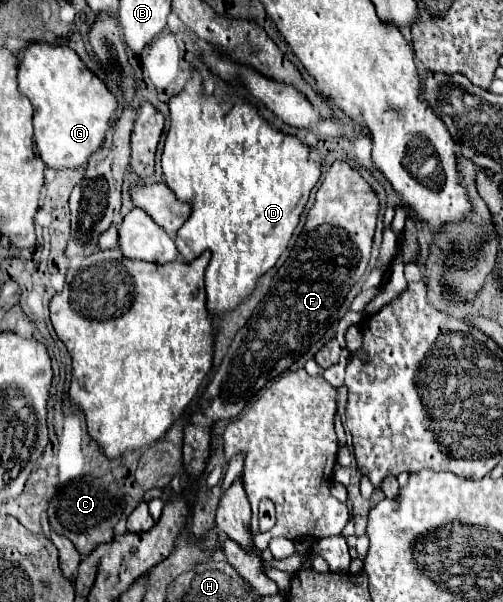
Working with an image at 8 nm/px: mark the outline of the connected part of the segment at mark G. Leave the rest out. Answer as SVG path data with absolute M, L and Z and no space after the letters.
M44 42L28 44L26 50L20 52L18 62L18 88L34 106L34 142L42 162L50 168L78 168L88 162L88 158L100 148L106 130L110 128L110 120L116 112L116 98L106 88L106 84L94 76L78 54L68 46L52 46Z

